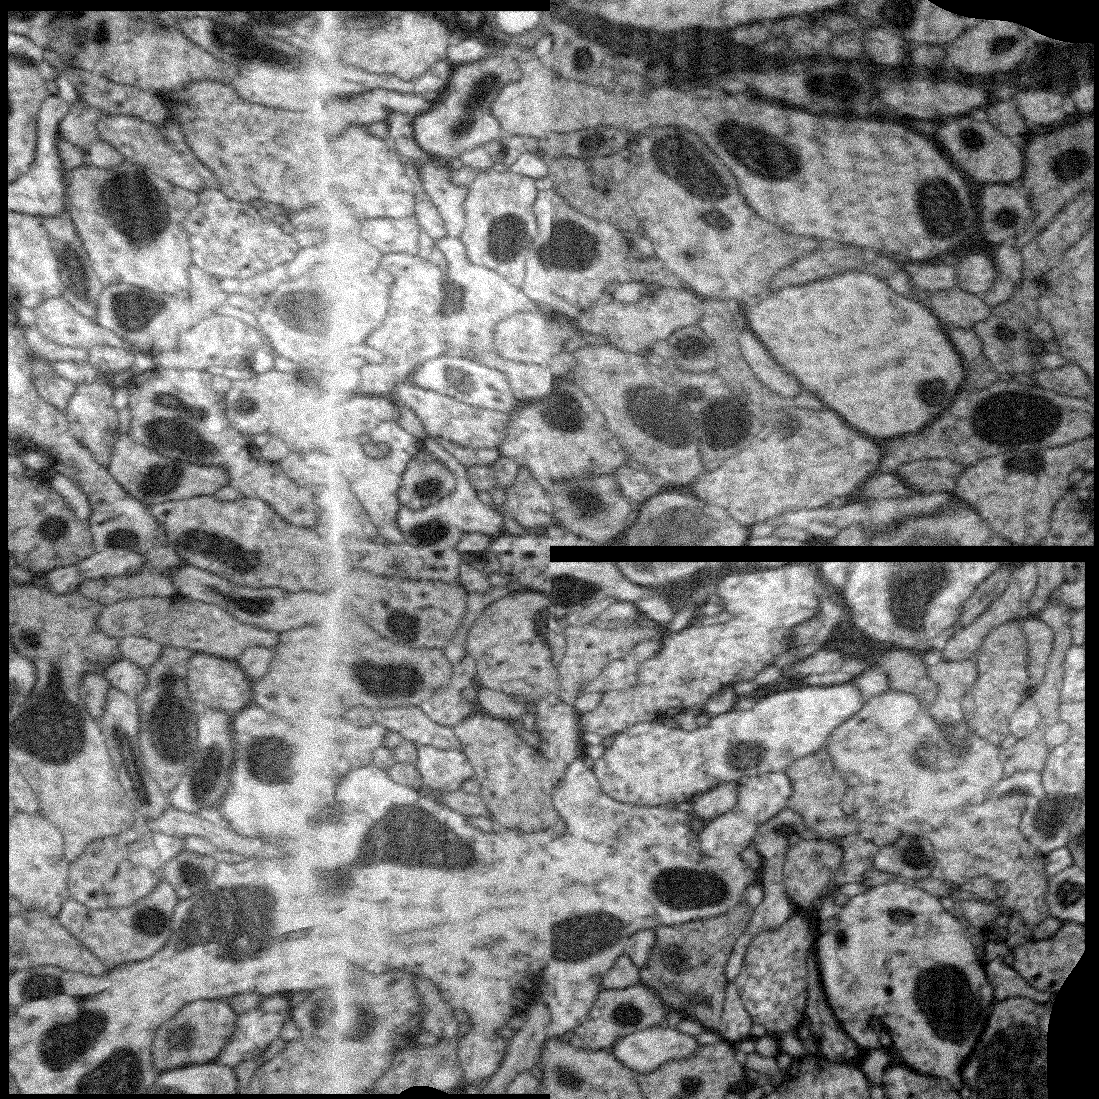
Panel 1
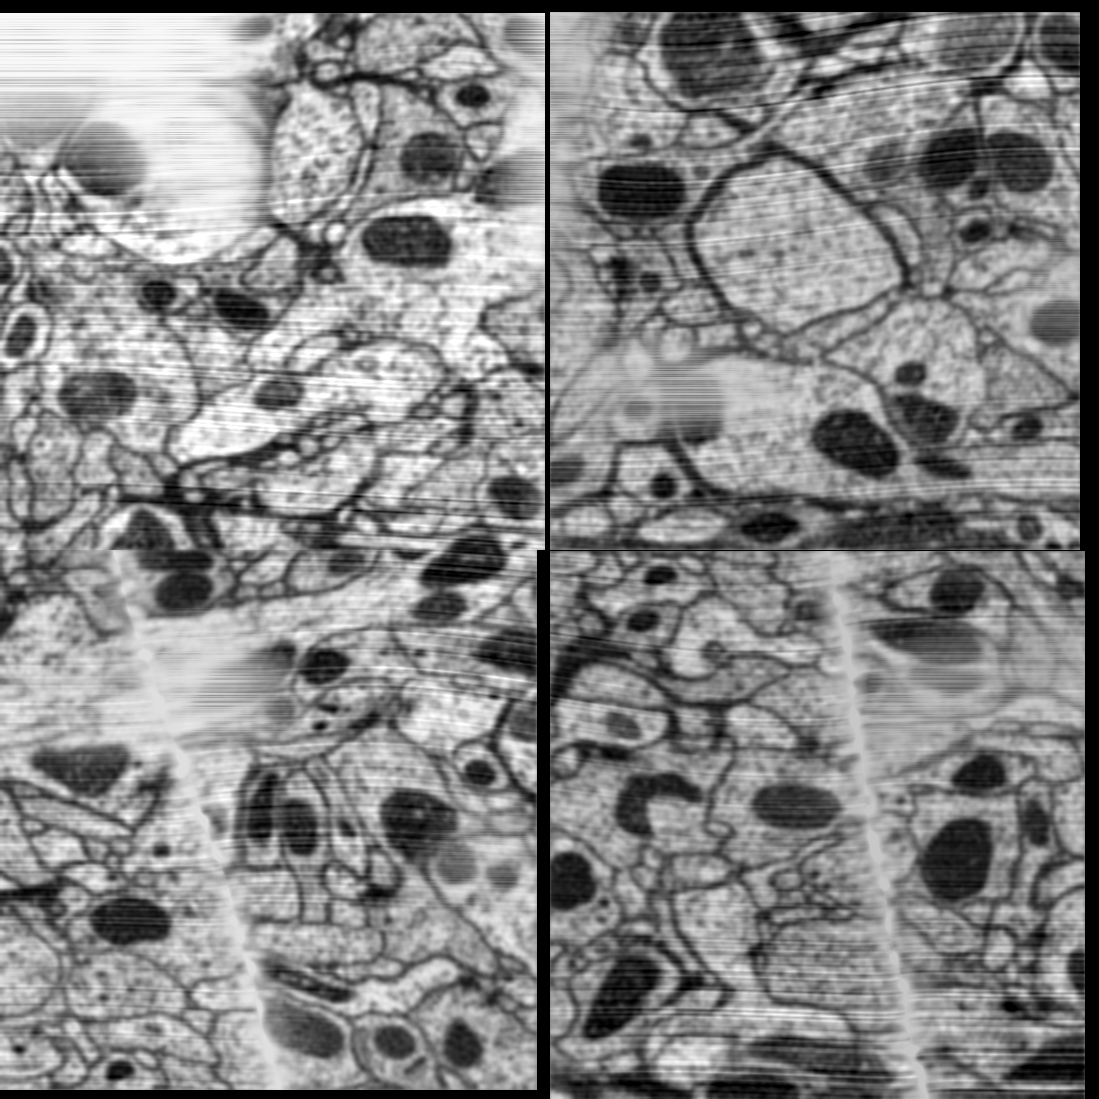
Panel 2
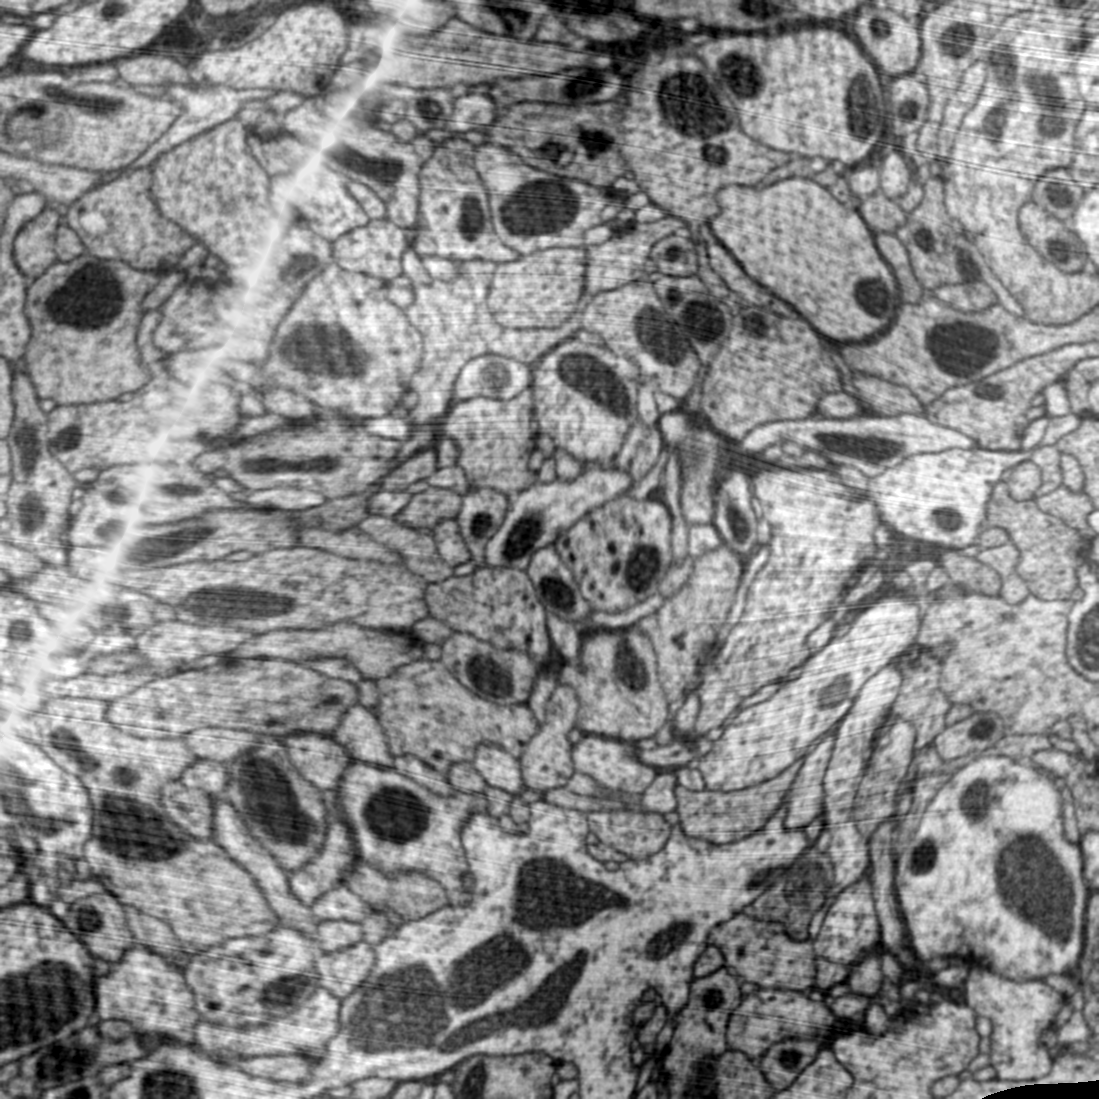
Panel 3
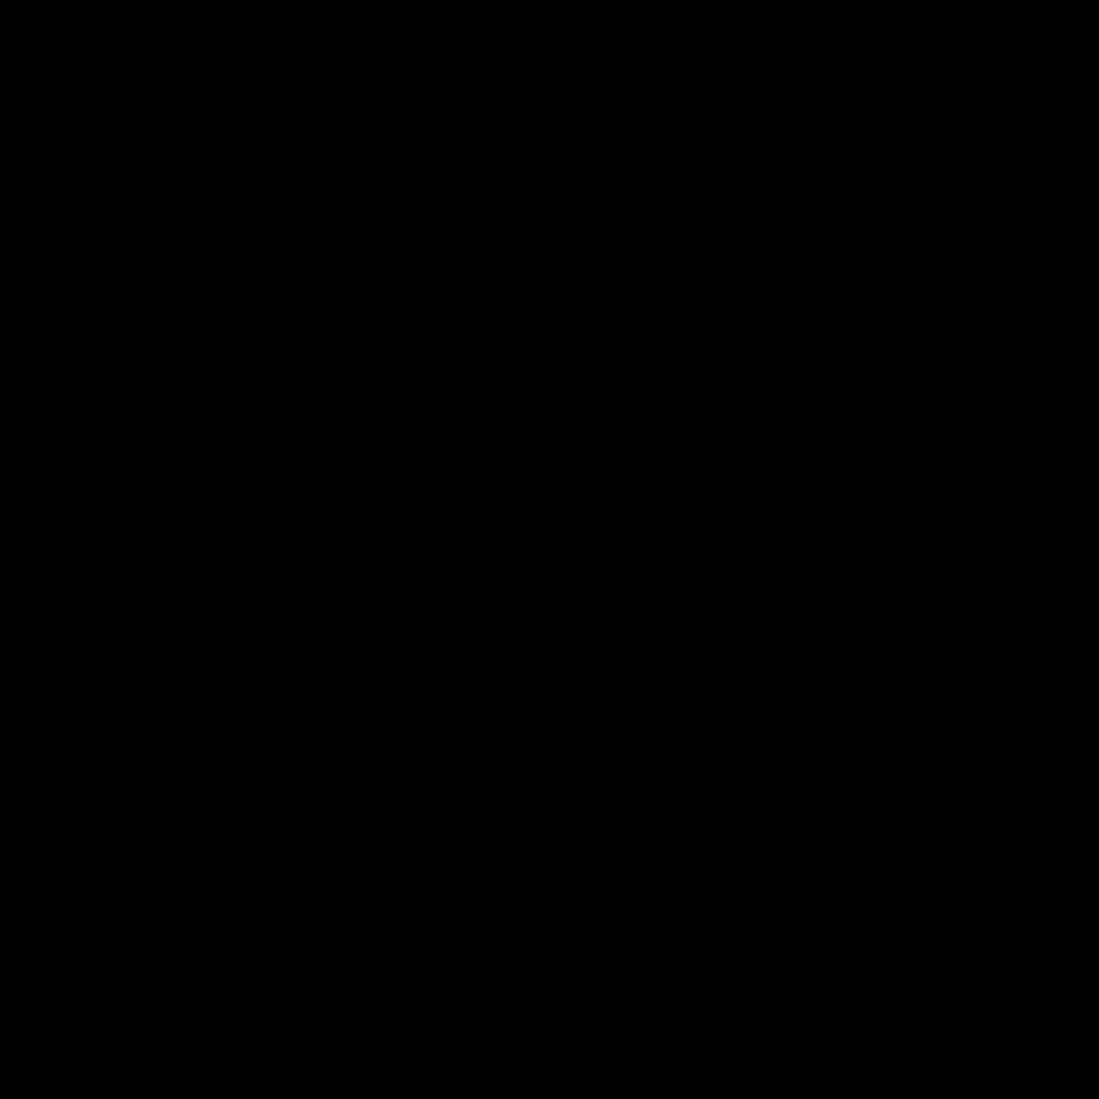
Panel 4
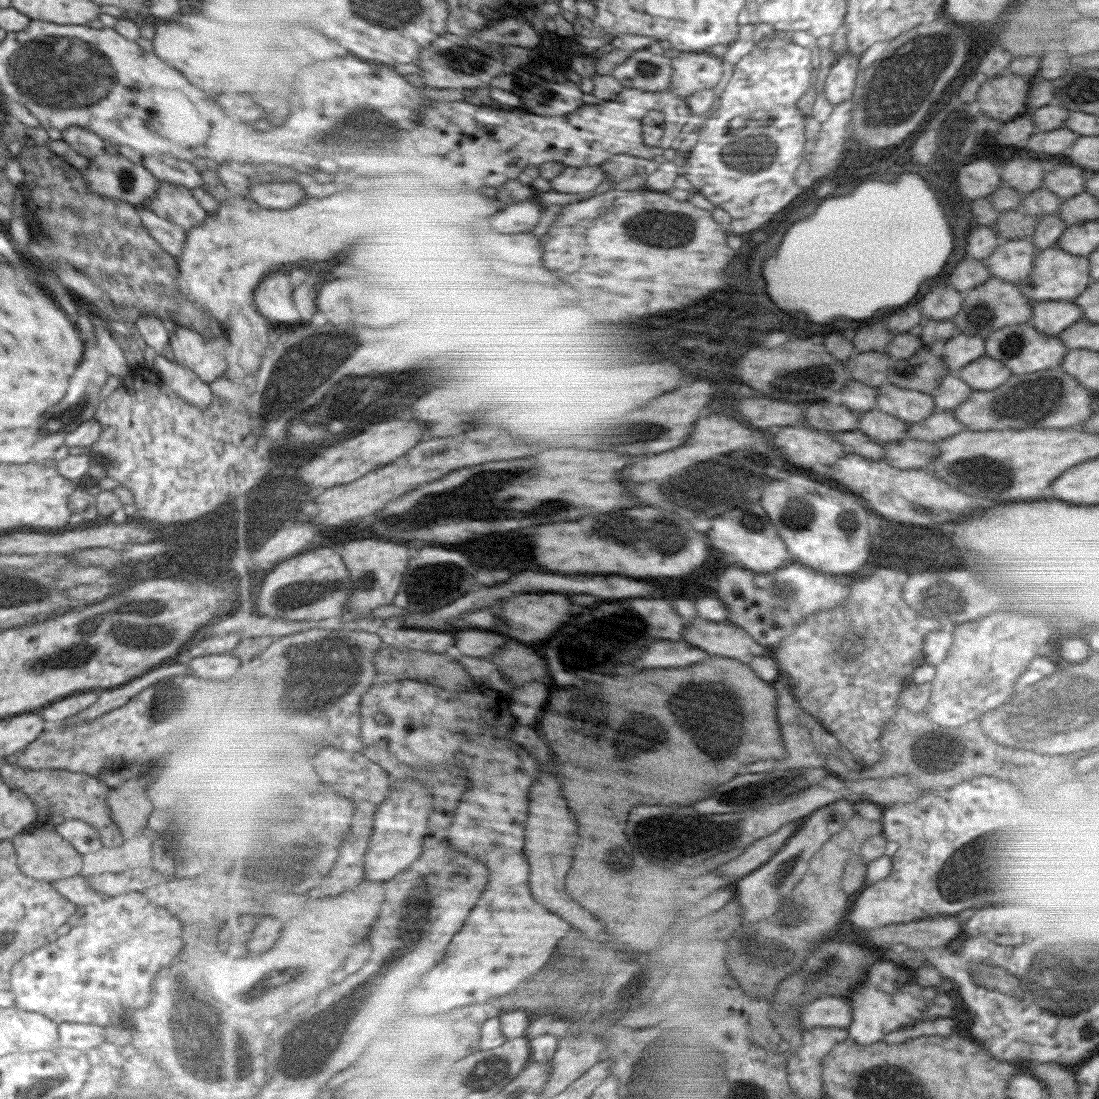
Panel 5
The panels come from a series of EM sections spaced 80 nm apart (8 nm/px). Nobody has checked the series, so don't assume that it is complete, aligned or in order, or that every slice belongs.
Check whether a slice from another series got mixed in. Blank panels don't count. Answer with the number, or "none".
5

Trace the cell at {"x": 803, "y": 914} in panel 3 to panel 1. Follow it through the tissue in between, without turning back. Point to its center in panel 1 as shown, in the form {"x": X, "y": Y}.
{"x": 699, "y": 989}

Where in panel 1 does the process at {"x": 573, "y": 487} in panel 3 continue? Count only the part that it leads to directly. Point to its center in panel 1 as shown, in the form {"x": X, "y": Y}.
{"x": 434, "y": 529}

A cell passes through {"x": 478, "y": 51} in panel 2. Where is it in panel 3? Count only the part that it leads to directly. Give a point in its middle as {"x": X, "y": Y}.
{"x": 764, "y": 1017}

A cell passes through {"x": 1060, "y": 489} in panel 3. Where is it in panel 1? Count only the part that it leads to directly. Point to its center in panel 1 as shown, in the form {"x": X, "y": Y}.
{"x": 1039, "y": 638}

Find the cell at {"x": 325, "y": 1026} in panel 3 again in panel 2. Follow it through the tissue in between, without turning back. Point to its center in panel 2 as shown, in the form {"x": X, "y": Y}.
{"x": 345, "y": 658}

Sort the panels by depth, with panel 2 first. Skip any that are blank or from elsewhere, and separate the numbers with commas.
2, 1, 3

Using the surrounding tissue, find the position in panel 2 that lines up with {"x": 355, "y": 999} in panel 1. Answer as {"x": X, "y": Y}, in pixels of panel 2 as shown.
{"x": 157, "y": 576}

